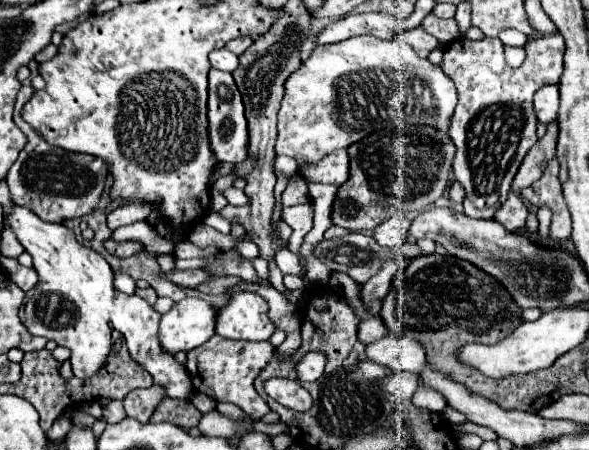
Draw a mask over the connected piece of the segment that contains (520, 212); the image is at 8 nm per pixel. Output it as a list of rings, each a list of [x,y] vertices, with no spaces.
[[[510,194],[506,204],[496,210],[494,218],[508,230],[508,232],[522,232],[526,230],[526,218],[528,218],[528,208],[524,200],[518,194]]]

